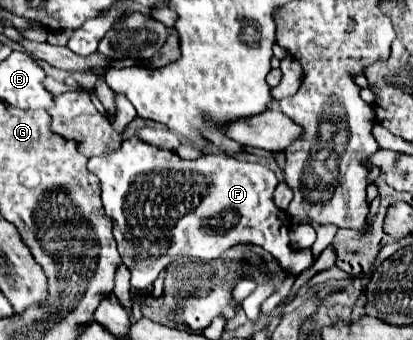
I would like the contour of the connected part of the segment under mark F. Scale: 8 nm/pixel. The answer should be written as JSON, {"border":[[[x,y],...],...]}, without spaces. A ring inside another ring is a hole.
{"border":[[[131,136],[121,144],[121,148],[117,148],[117,152],[89,158],[89,172],[99,178],[103,208],[105,214],[113,220],[113,236],[117,240],[123,264],[131,272],[131,288],[149,288],[159,272],[175,260],[213,260],[237,244],[253,244],[267,250],[287,274],[283,286],[261,304],[261,314],[269,316],[281,304],[281,300],[287,298],[295,278],[313,262],[311,250],[293,250],[289,244],[291,218],[273,202],[273,192],[279,180],[267,166],[241,162],[229,154],[205,154],[197,160],[183,160],[171,150],[151,146]]]}

